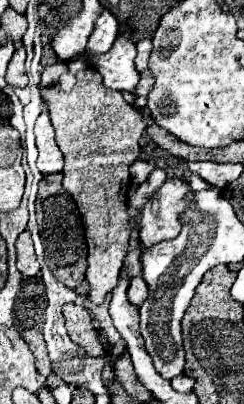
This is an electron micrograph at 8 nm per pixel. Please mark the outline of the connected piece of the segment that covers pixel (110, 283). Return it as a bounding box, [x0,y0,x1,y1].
[41,62,145,304]

